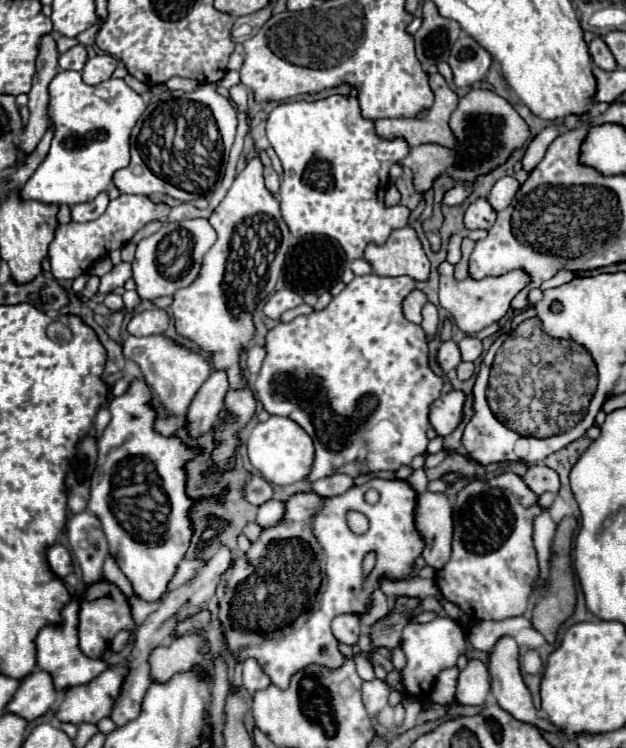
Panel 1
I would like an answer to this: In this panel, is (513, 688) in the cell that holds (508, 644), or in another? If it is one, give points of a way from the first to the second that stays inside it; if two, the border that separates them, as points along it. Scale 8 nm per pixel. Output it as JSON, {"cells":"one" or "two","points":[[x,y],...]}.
{"cells":"one","points":[[507,666]]}

